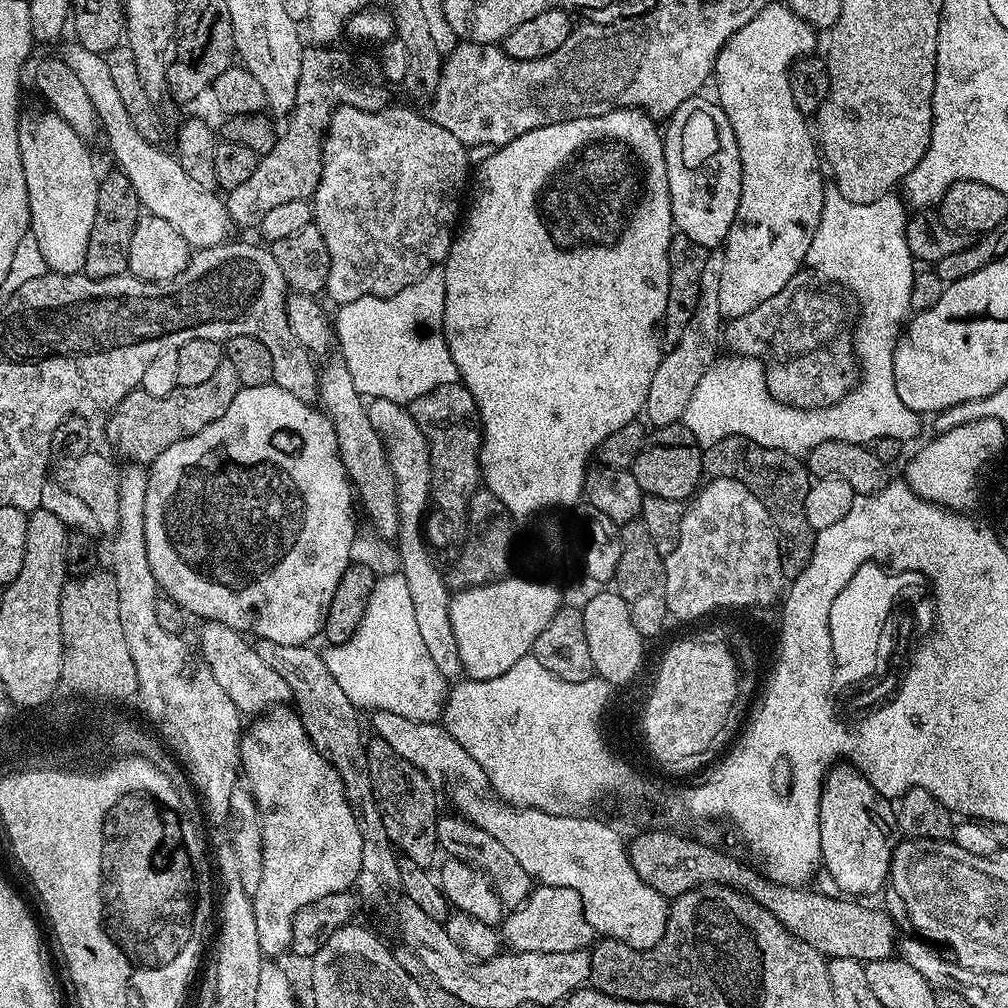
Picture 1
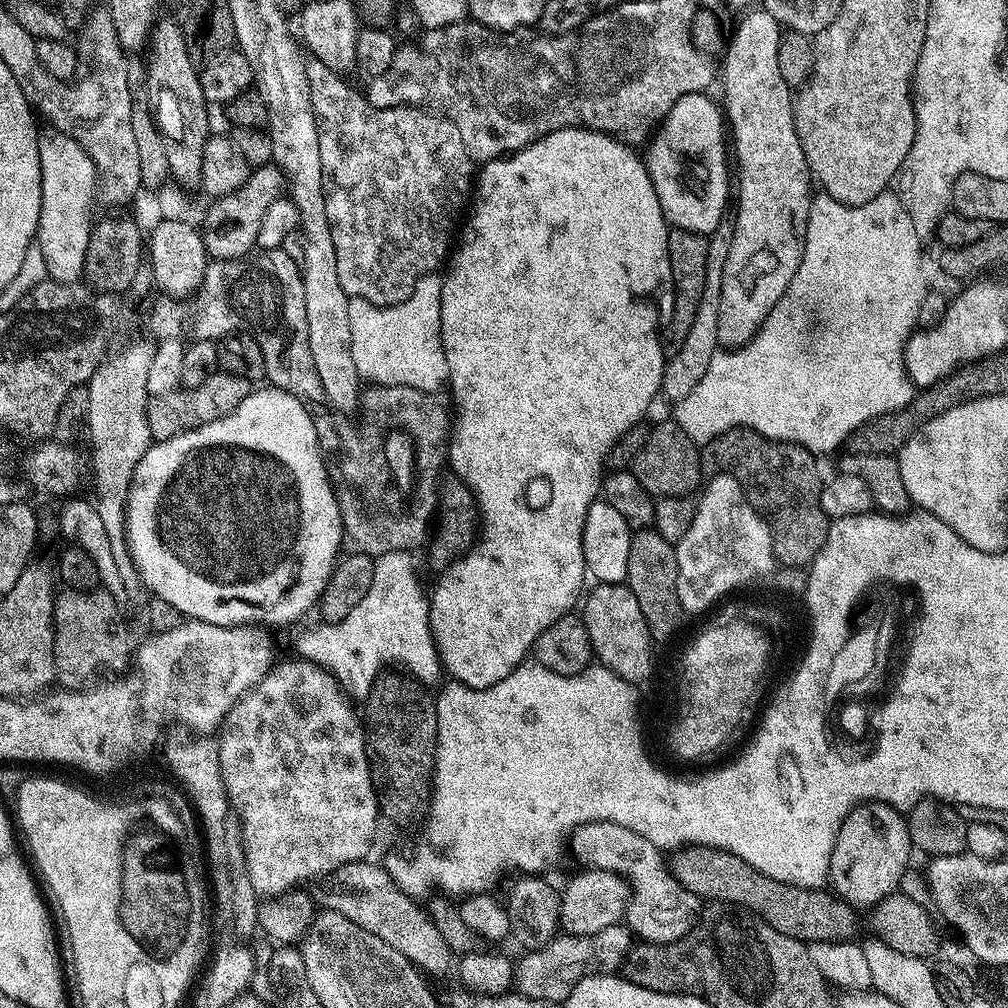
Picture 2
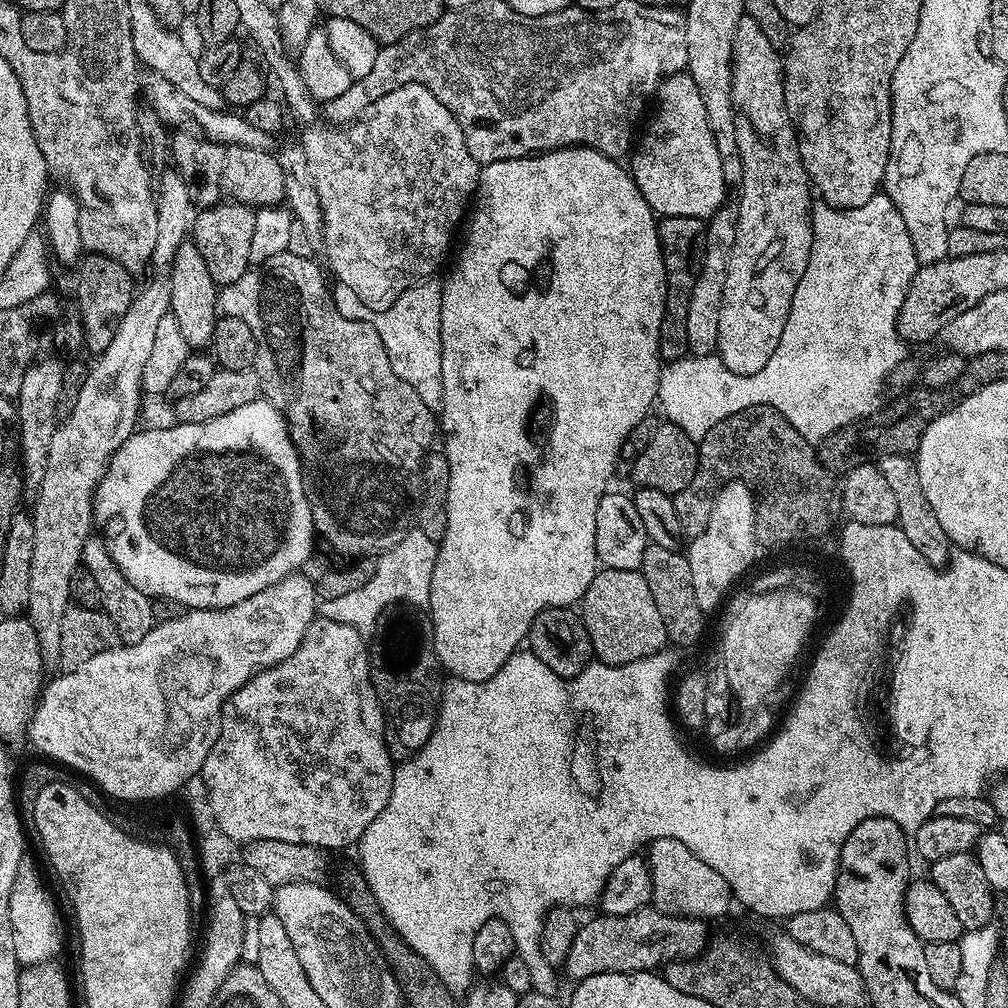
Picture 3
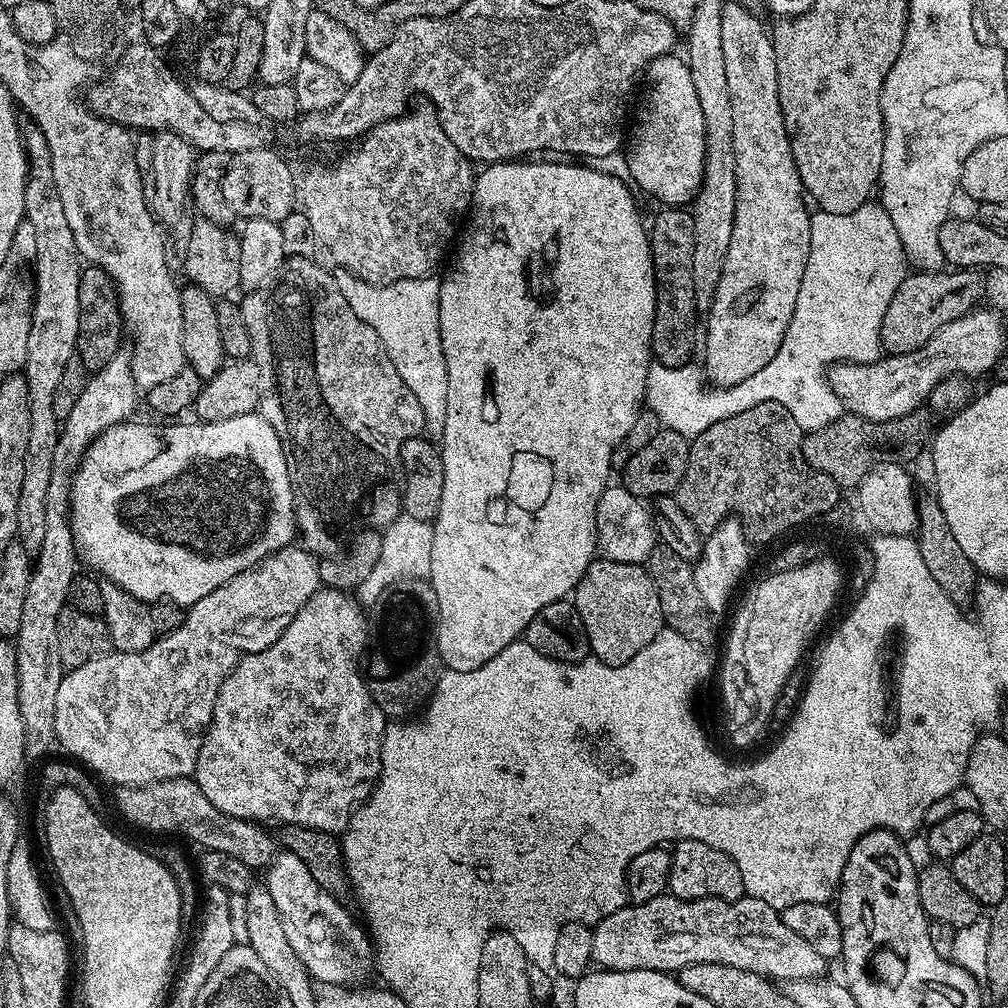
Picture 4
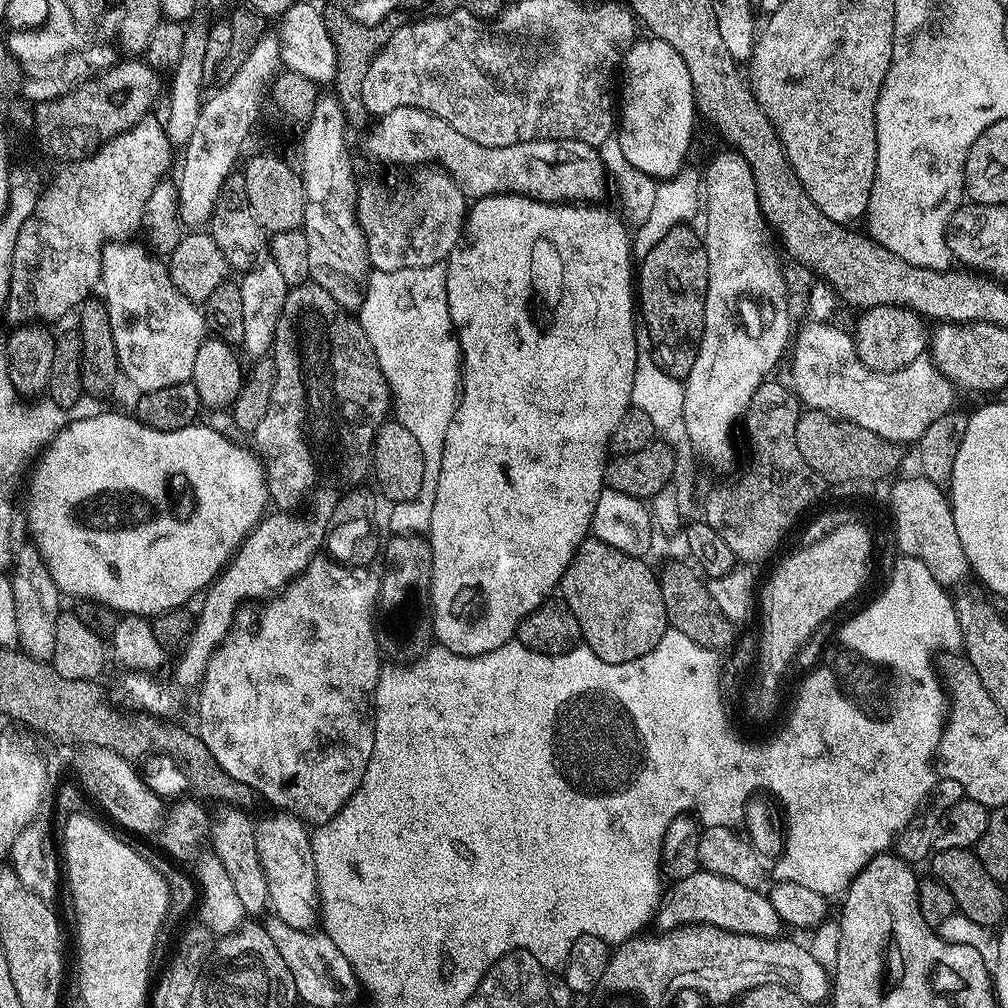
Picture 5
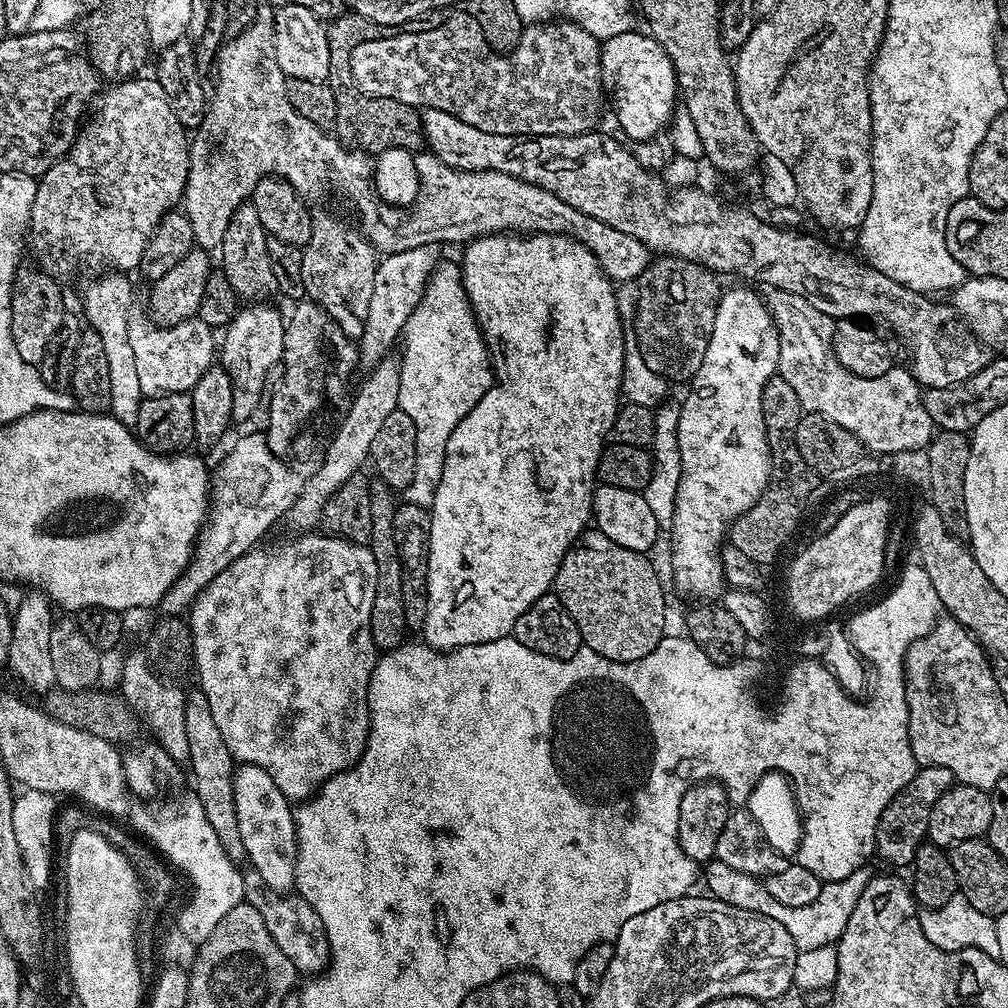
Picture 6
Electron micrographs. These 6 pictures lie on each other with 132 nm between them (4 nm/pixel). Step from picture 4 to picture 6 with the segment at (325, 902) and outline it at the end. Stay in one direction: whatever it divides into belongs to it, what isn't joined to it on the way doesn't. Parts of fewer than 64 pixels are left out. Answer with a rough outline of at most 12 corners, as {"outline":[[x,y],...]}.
{"outline":[[253,764],[232,773],[251,871],[275,892],[296,883],[296,818]]}

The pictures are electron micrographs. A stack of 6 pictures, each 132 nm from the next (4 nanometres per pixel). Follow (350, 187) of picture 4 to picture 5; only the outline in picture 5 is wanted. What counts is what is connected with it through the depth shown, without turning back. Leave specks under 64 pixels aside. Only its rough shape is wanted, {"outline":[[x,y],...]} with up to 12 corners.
{"outline":[[412,166],[361,183],[356,221],[378,272],[447,261],[466,198]]}

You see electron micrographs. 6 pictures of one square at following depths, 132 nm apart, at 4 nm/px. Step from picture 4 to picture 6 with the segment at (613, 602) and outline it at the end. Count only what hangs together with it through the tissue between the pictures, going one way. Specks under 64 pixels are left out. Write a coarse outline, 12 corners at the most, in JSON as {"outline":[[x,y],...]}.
{"outline":[[595,530],[554,594],[581,645],[619,664],[661,647],[664,584]]}

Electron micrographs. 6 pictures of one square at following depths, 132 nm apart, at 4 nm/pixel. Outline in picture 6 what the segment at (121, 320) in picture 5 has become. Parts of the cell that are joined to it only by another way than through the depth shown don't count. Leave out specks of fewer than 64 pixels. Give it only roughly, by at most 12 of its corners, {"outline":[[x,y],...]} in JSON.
{"outline":[[198,318],[128,321],[142,394],[191,392],[218,356]]}

